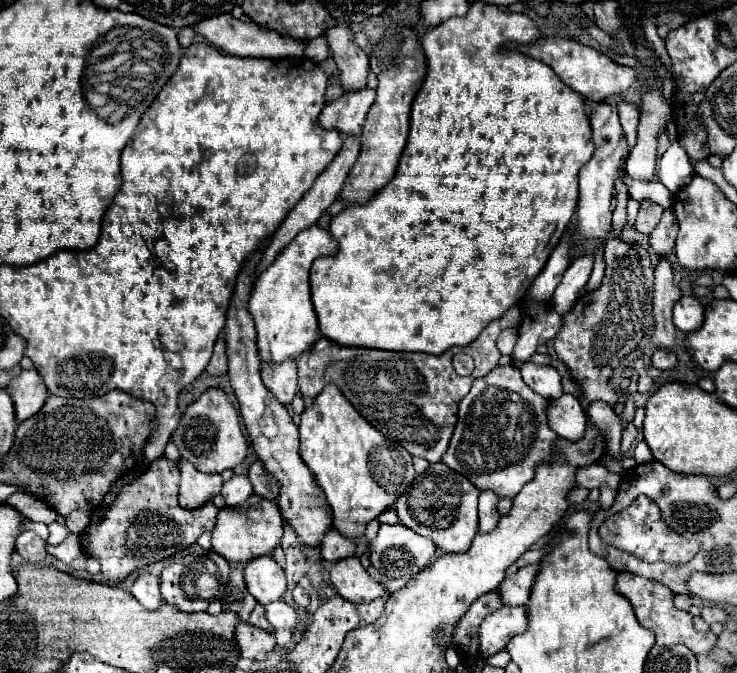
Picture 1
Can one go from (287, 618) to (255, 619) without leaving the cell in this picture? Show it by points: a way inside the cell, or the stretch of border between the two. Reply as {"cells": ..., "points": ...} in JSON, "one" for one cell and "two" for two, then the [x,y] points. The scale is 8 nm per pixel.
{"cells":"two","points":[[264,606],[265,617],[267,618],[267,621],[271,623],[273,629]]}

